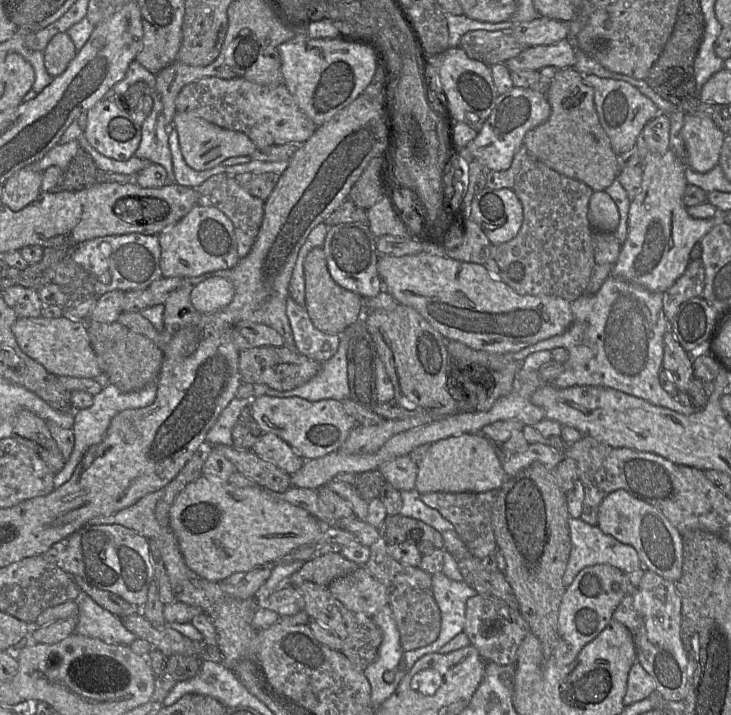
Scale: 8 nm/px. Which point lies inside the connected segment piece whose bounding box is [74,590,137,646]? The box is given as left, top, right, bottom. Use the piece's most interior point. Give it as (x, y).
(94, 621)

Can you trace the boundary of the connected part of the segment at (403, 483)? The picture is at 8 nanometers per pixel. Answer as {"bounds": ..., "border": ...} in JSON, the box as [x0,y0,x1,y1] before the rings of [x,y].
{"bounds":[378,455,418,490],"border":[[[403,455],[384,462],[378,468],[385,481],[398,490],[413,490],[416,485],[418,465],[410,455]]]}

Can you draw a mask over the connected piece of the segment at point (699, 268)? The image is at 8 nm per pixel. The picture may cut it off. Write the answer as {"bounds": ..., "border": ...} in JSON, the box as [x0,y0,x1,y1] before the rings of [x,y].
{"bounds":[663,260,705,322],"border":[[[691,260],[685,272],[663,292],[663,311],[669,322],[675,317],[683,302],[698,296],[703,291],[704,280],[705,267],[702,260]]]}

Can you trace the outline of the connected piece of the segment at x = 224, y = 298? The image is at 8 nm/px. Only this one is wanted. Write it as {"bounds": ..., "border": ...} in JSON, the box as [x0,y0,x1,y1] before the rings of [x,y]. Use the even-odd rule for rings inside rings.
{"bounds":[190,277,234,314],"border":[[[213,277],[193,288],[190,301],[200,314],[211,314],[226,307],[233,296],[234,287],[231,282],[224,278]]]}

